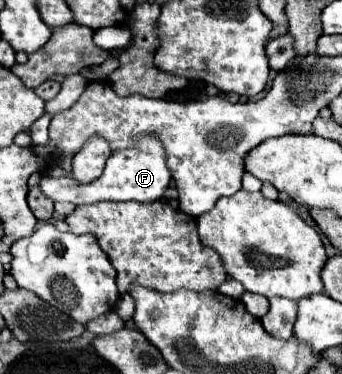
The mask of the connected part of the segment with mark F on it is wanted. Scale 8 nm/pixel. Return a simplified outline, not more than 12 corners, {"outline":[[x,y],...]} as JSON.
{"outline":[[148,134],[114,152],[102,176],[42,176],[54,202],[156,202],[170,174]]}

